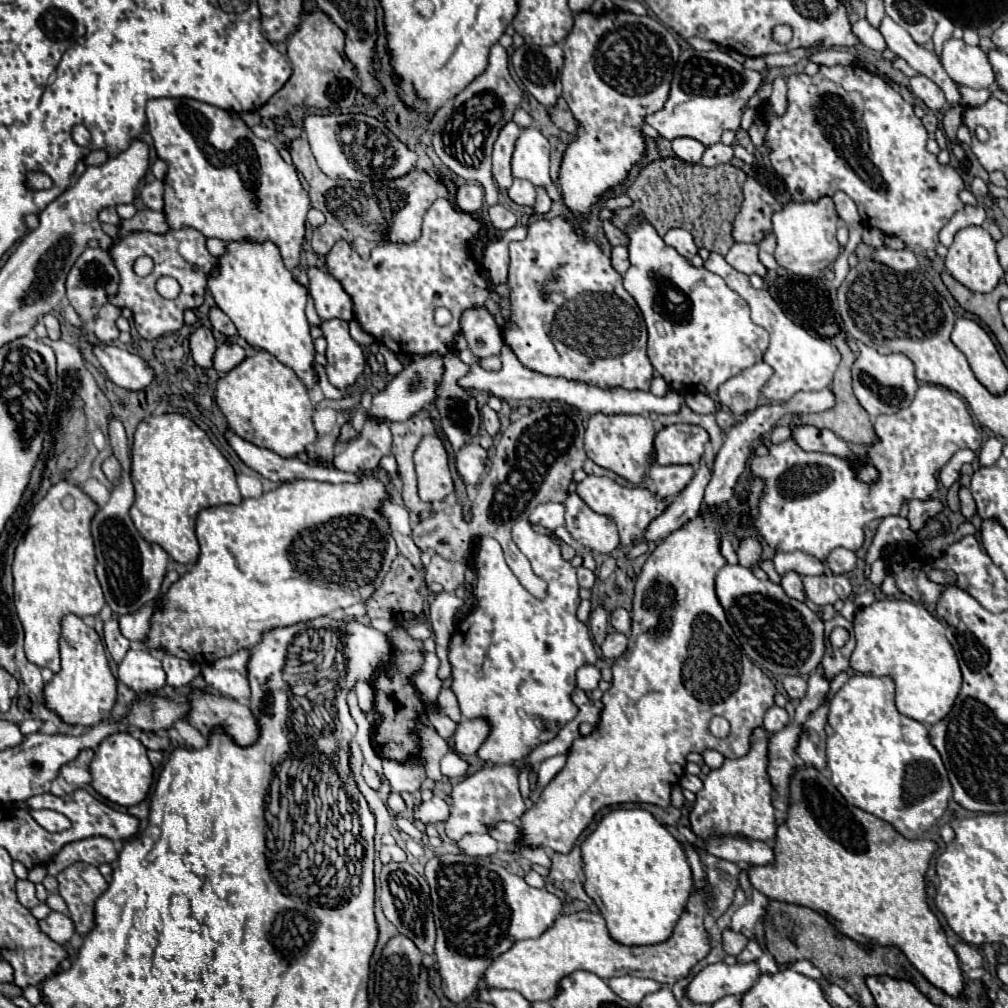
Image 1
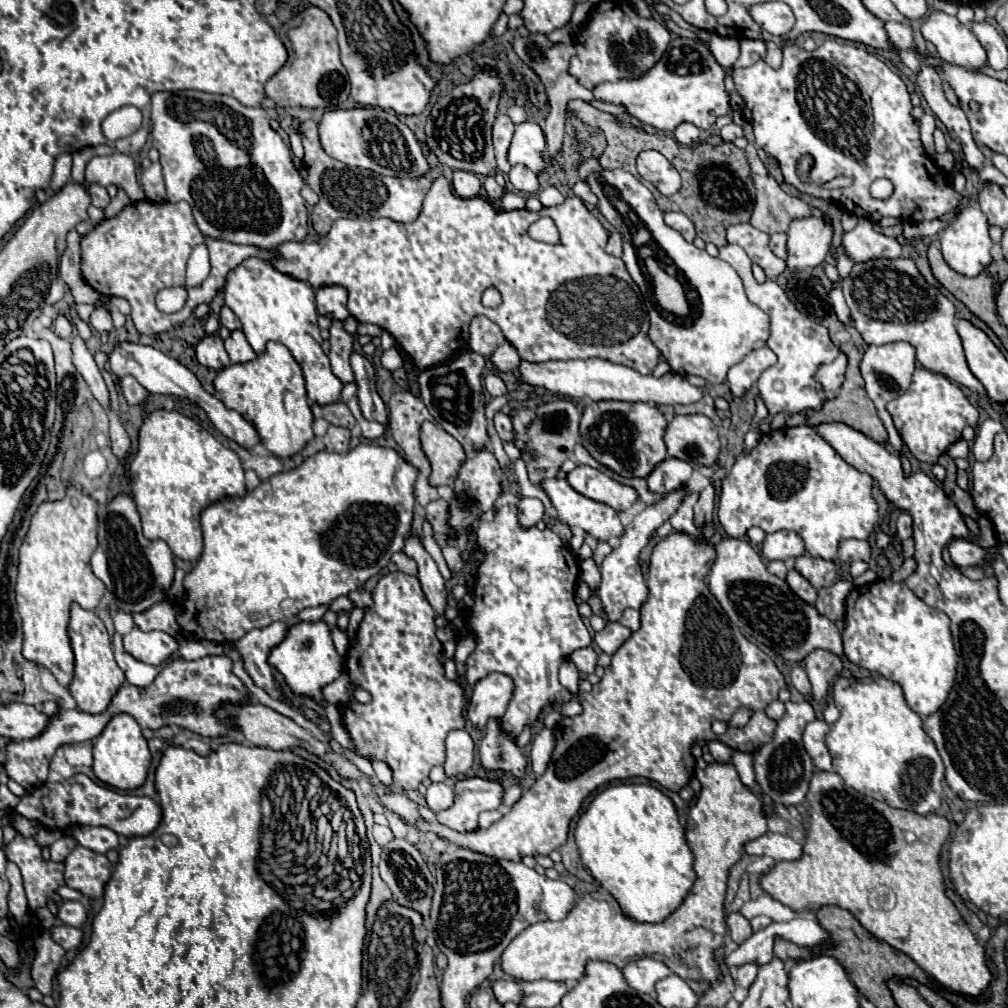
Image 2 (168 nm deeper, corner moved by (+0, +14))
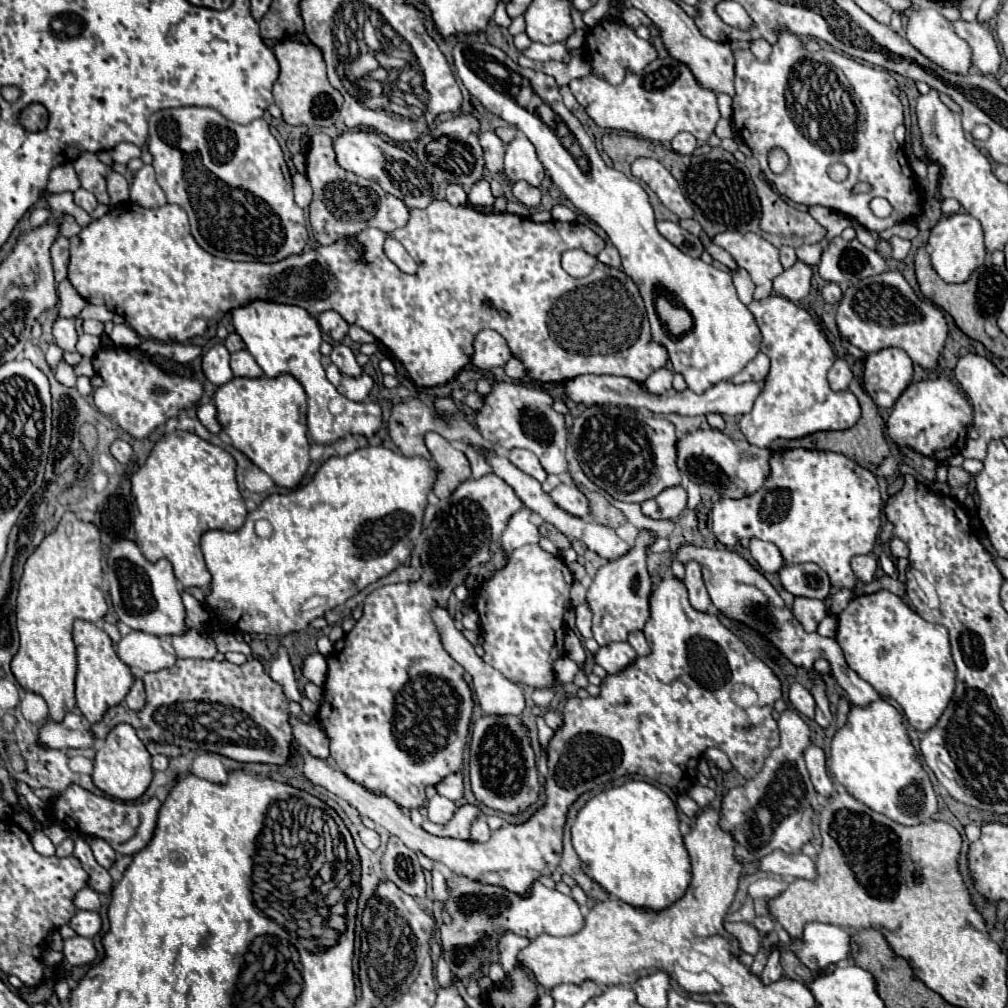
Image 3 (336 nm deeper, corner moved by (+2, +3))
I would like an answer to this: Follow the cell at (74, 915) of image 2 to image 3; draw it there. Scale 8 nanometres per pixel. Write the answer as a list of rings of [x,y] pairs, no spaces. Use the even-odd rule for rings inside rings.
[[[76,911],[76,915],[74,915],[72,921],[70,921],[70,927],[72,927],[78,935],[92,939],[94,935],[100,933],[100,929],[102,929],[102,919],[100,919],[100,915],[98,915],[96,911]]]

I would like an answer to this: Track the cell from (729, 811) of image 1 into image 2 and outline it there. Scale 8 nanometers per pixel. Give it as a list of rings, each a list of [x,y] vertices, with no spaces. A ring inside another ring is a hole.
[[[712,762],[704,770],[696,770],[696,778],[702,784],[698,798],[690,806],[686,840],[694,854],[696,882],[684,902],[664,922],[640,924],[620,912],[618,902],[606,894],[586,894],[576,900],[574,908],[564,920],[544,920],[528,926],[506,948],[500,958],[502,970],[518,980],[562,980],[574,984],[584,972],[588,960],[608,960],[618,968],[624,968],[632,958],[644,958],[652,954],[666,956],[678,966],[688,968],[688,978],[716,980],[716,964],[712,952],[722,946],[724,924],[724,896],[728,870],[740,860],[742,846],[768,832],[768,818],[762,812],[762,800],[742,784],[732,762]],[[698,928],[700,936],[686,938],[686,932]]]

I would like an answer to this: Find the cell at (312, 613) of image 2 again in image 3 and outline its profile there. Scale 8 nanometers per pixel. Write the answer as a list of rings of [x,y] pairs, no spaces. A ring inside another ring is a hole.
[[[292,719],[292,725],[294,725],[294,737],[300,747],[304,747],[312,757],[318,757],[318,759],[330,757],[328,737],[324,735],[320,725],[306,725],[296,719]]]

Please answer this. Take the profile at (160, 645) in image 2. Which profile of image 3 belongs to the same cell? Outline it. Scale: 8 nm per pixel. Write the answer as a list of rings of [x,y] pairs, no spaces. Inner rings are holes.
[[[130,631],[118,643],[118,657],[132,669],[160,671],[176,663],[176,651],[164,637],[148,635],[142,631]]]

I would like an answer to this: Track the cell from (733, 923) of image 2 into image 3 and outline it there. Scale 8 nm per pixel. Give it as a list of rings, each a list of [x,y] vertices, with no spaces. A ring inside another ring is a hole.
[[[724,923],[724,929],[740,941],[742,951],[756,955],[756,951],[760,949],[760,933],[756,931],[756,927],[748,923]]]

